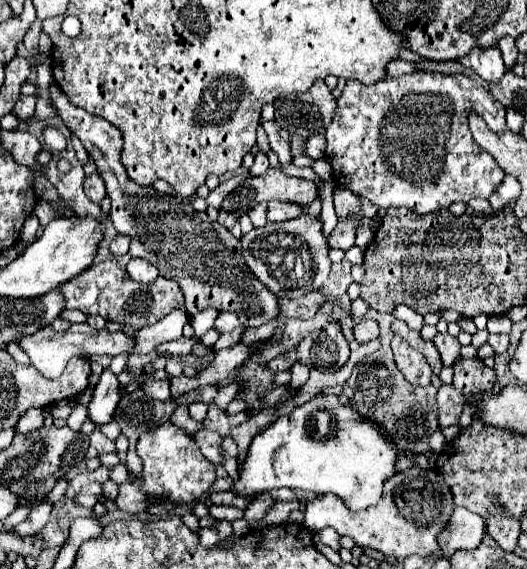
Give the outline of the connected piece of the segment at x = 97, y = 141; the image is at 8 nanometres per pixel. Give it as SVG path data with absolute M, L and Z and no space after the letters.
M55 83L49 85L49 97L65 127L75 133L87 153L93 155L111 199L109 217L113 227L117 233L131 239L129 255L149 261L151 265L159 267L161 277L177 281L185 295L189 315L195 315L207 307L215 311L233 311L243 327L261 327L269 319L279 317L279 299L275 299L275 295L271 295L271 291L267 291L267 287L263 287L263 283L251 275L251 269L243 263L239 239L235 239L221 223L211 223L207 213L195 211L189 201L177 195L159 193L151 185L135 185L119 161L123 147L121 131L115 125L109 125L105 119L97 119L95 115L75 107Z

